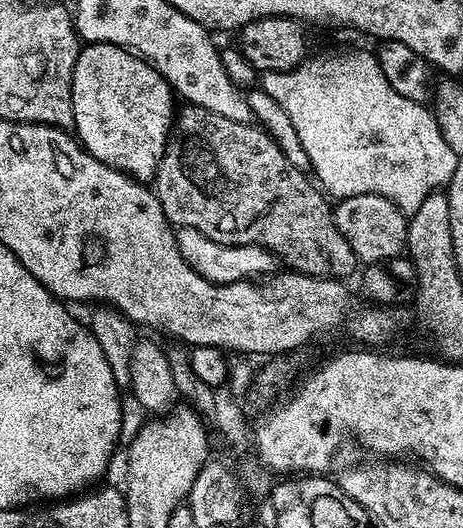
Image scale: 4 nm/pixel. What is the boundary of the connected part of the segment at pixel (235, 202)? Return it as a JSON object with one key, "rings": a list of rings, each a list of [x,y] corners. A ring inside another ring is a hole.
{"rings":[[[185,104],[183,108],[184,110],[181,113],[179,110],[175,114],[174,128],[169,136],[168,145],[164,149],[162,159],[158,163],[154,178],[154,192],[160,201],[160,206],[166,215],[166,219],[172,226],[183,226],[186,229],[202,231],[202,235],[206,235],[223,245],[260,245],[264,249],[271,249],[283,264],[284,261],[288,264],[287,268],[289,270],[297,273],[307,273],[309,277],[344,279],[347,278],[346,275],[352,268],[357,268],[358,262],[354,251],[350,247],[350,243],[346,243],[346,239],[336,226],[334,209],[330,204],[329,198],[313,184],[305,170],[294,167],[294,163],[290,163],[290,159],[286,159],[286,155],[282,155],[282,151],[264,129],[257,127],[255,124],[243,125],[242,123],[234,123],[234,119],[226,119],[223,115],[206,111],[206,107]]]}

